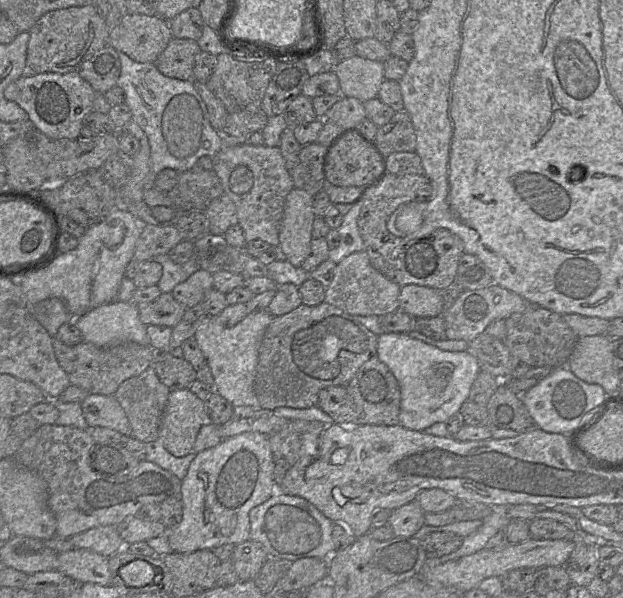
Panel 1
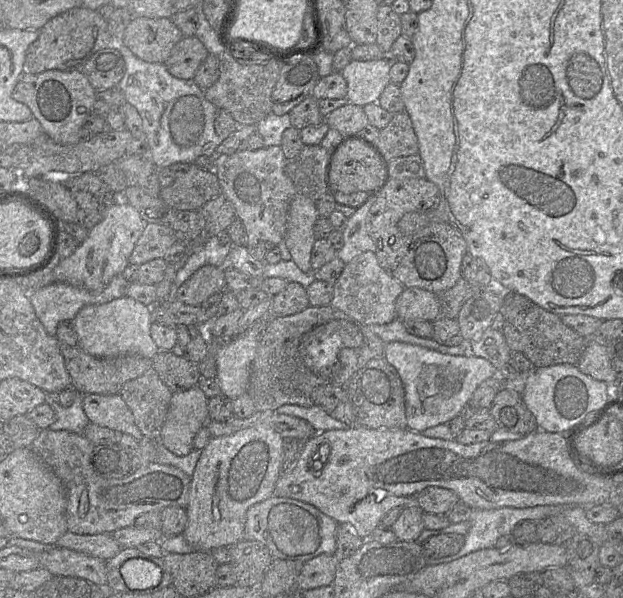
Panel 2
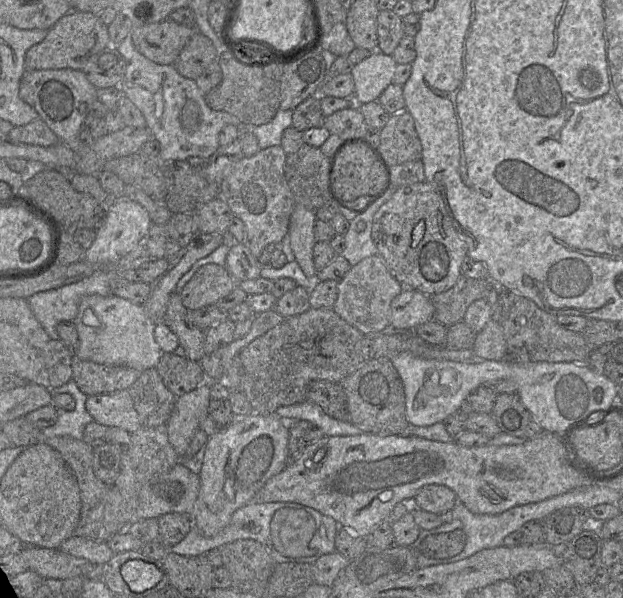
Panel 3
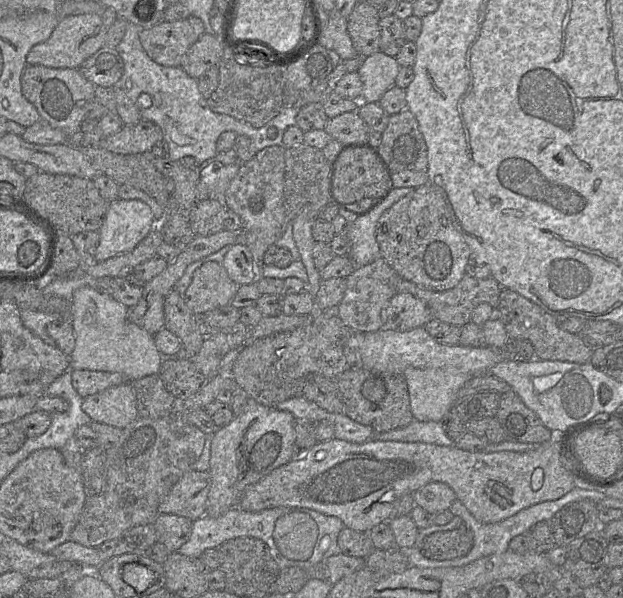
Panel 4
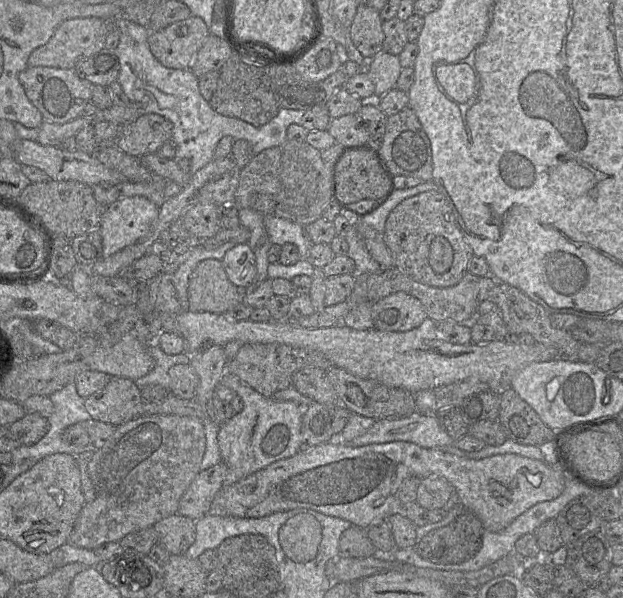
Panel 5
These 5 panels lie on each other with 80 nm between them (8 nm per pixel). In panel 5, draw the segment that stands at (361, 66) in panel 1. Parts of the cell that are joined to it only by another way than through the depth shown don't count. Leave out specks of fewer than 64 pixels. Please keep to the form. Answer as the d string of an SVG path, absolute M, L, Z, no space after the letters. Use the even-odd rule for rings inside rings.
M384 51L367 61L365 70L375 86L374 99L379 99L389 90L396 88L401 69L399 57Z

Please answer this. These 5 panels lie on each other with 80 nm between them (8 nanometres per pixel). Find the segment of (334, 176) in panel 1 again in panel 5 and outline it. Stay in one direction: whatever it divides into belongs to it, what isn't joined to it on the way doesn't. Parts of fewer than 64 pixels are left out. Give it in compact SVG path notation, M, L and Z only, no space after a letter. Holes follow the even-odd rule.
M368 151L348 152L336 168L334 195L347 203L381 200L391 189L388 176Z

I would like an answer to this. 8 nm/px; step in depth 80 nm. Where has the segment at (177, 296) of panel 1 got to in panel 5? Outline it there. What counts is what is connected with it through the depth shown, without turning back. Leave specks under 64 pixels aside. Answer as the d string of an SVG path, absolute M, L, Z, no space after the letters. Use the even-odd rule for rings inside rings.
M205 259L189 277L187 309L224 314L242 301L244 289L245 287L237 287L228 279L221 260Z

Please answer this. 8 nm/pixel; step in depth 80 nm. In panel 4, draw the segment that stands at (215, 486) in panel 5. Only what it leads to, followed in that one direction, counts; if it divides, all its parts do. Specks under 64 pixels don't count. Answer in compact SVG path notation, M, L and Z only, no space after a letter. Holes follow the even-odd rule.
M189 471L172 487L159 504L159 514L183 516L195 521L206 513L210 489L208 472Z

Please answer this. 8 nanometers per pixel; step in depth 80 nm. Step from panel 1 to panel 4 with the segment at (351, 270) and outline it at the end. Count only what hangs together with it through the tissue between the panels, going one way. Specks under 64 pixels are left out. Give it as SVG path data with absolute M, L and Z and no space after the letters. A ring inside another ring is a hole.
M379 258L372 263L356 268L346 277L346 290L335 314L353 332L375 332L381 329L381 312L388 301L396 294L395 280L397 273Z

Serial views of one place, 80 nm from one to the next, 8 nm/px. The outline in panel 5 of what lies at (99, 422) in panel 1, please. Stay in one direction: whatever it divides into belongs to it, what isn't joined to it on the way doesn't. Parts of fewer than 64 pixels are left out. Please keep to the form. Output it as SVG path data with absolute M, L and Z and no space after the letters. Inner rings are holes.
M113 377L100 391L85 399L91 418L119 426L142 415L141 388L135 381Z

